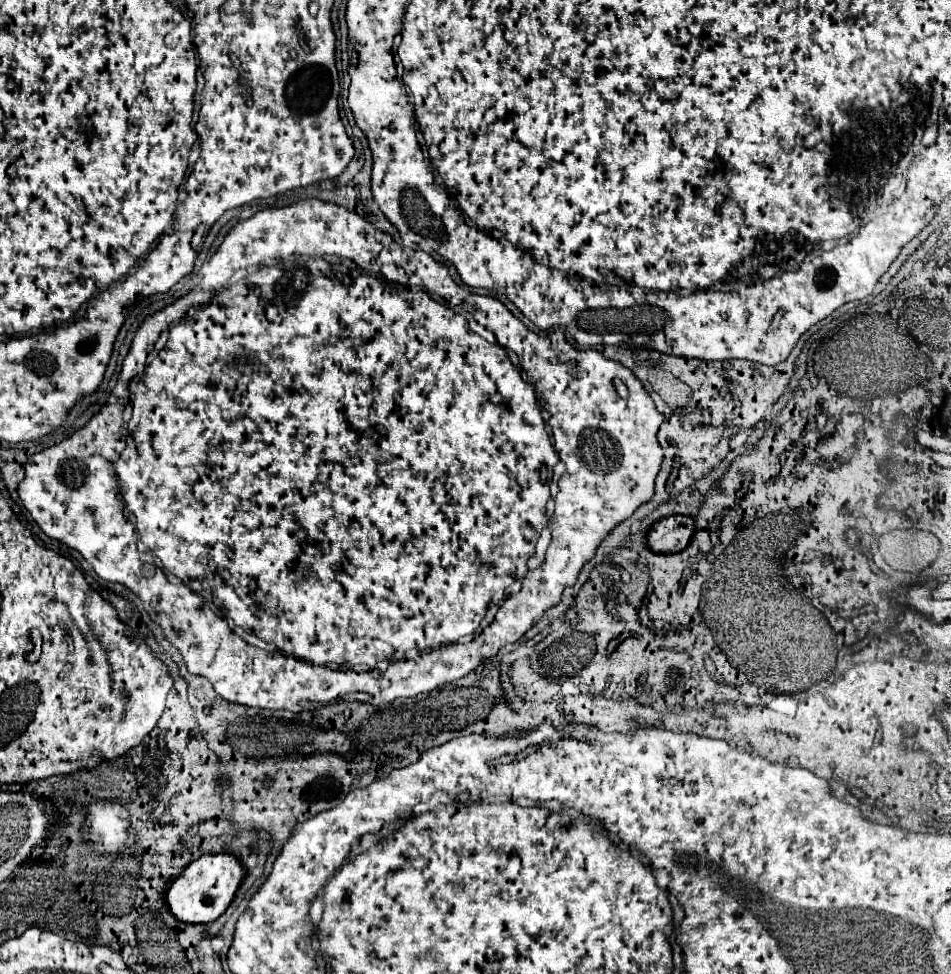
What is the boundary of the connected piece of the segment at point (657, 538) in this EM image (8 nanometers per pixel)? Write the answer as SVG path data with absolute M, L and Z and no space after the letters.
M669 515L649 527L647 547L653 553L677 553L687 547L691 535L693 535L691 517Z

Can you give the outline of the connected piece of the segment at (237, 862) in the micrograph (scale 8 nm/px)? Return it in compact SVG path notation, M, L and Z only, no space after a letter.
M203 855L193 861L169 887L167 887L167 903L171 913L183 923L213 923L217 921L225 909L231 905L237 889L247 877L247 869L243 861L235 855Z

